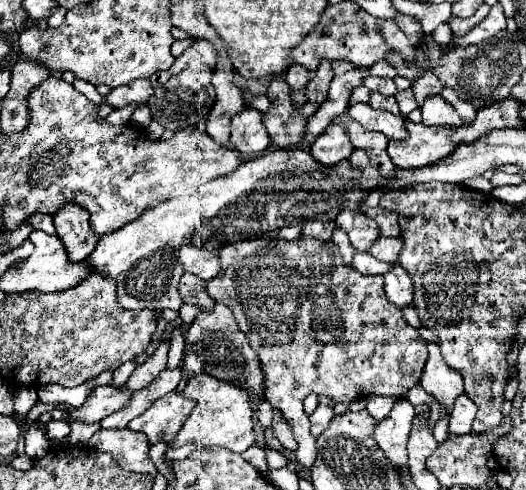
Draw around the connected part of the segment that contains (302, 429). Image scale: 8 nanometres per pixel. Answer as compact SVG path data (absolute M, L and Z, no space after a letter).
M297 237L293 241L287 241L287 239L243 239L243 241L237 241L237 243L231 243L231 245L225 245L219 253L219 259L221 259L221 271L215 279L211 279L207 283L207 293L213 301L217 303L223 303L227 305L235 319L237 319L237 325L239 329L249 337L249 345L253 347L253 351L259 355L261 359L261 365L263 365L263 371L265 371L265 399L283 413L283 417L287 419L287 423L291 425L293 429L293 435L299 443L297 451L295 451L295 461L305 469L309 471L313 467L313 461L317 457L317 449L315 449L315 443L317 439L313 437L310 430L309 416L303 411L303 399L309 395L309 393L319 393L319 395L325 395L329 399L335 399L335 401L353 401L353 399L361 399L361 397L367 397L367 395L389 395L389 397L395 397L395 399L401 399L405 397L405 393L419 385L419 379L421 379L421 373L423 373L423 365L425 365L425 357L427 357L427 351L425 351L425 341L419 337L417 329L413 329L403 317L401 317L401 309L397 309L393 303L387 301L385 297L385 281L381 281L383 275L361 275L357 269L353 269L351 265L343 263L343 257L339 255L339 249L333 241L317 241L315 237Z

